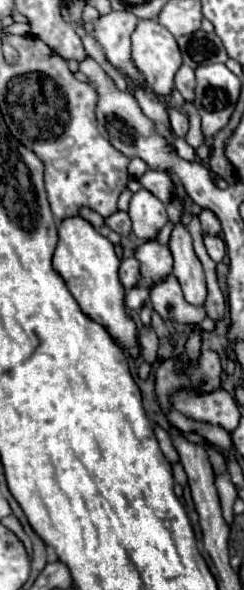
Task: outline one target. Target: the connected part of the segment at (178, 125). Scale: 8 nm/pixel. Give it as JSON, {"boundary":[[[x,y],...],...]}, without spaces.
{"boundary":[[[167,108],[169,110],[169,122],[171,122],[171,128],[175,130],[177,136],[185,136],[187,130],[189,130],[189,118],[177,110],[177,108]]]}

